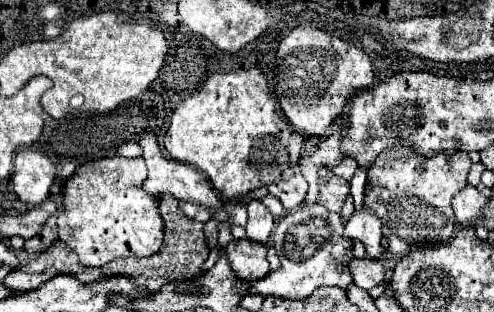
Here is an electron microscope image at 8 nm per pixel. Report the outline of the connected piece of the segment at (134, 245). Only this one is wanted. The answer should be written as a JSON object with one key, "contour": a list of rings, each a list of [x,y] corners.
{"contour":[[[102,158],[80,166],[64,184],[64,214],[58,218],[58,236],[78,254],[84,266],[104,266],[114,258],[152,256],[164,238],[164,220],[158,212],[158,198],[142,190],[146,164],[142,158]]]}

